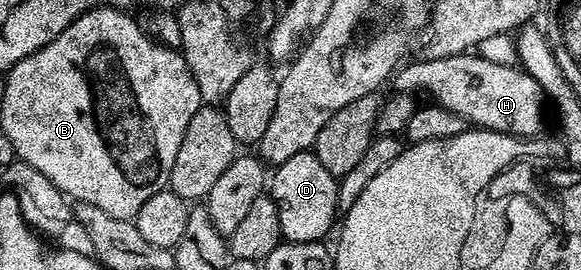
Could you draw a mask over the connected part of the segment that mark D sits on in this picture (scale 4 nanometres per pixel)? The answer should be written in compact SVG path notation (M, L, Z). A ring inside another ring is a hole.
M304 150L287 160L276 163L267 190L279 208L279 228L286 242L320 242L329 229L334 229L339 218L337 204L337 183L323 164L319 164L317 155Z

